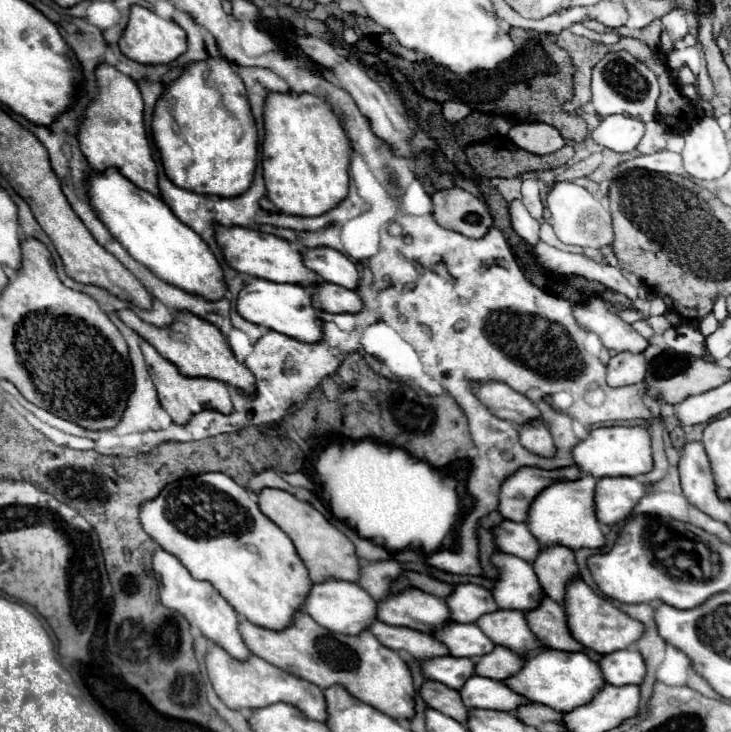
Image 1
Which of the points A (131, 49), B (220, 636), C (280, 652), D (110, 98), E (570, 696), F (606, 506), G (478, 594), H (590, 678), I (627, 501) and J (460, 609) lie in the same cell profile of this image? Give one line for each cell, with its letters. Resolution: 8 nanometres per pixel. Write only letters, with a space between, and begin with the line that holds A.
A
B
C
D
E H
F I
G J

